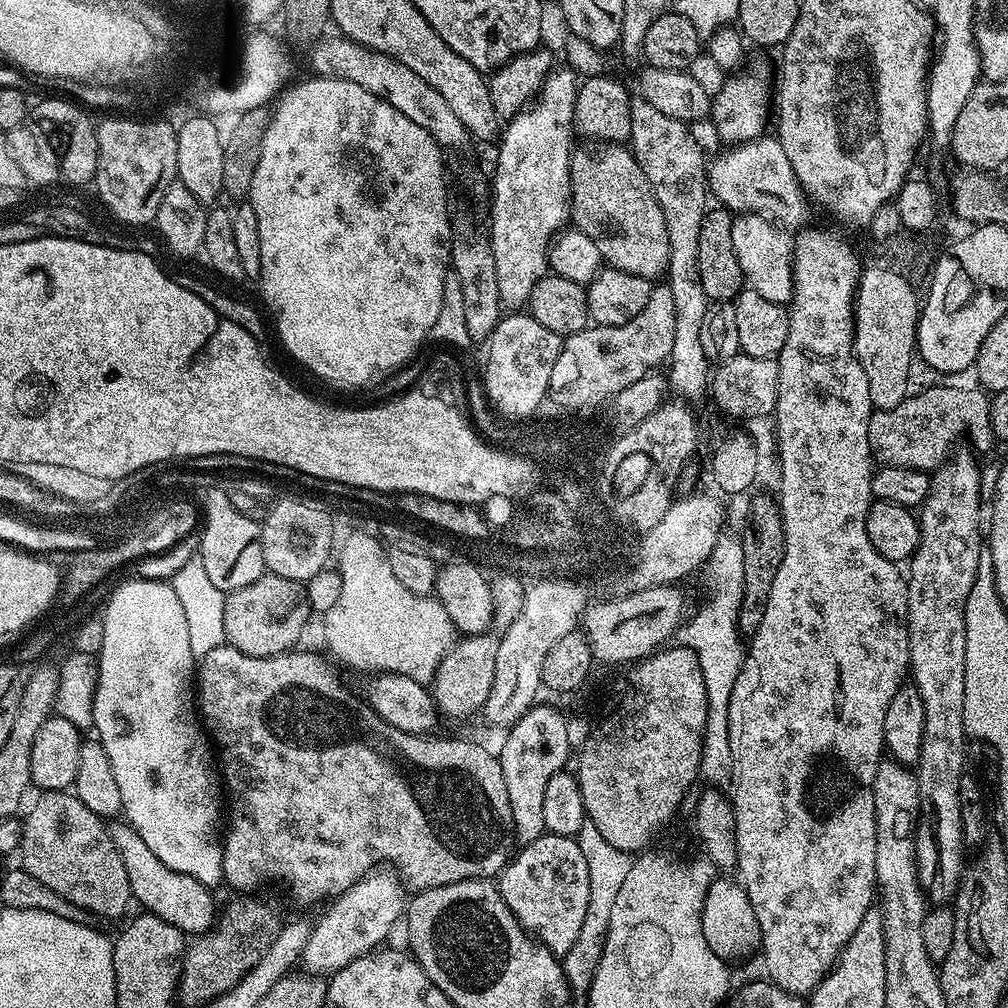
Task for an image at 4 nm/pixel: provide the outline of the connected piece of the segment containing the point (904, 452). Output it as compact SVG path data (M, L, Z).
M932 386L918 394L911 393L898 406L875 409L867 431L873 459L885 467L914 468L930 472L946 461L954 442L966 432L970 433L970 440L978 449L988 450L996 442L989 422L990 404L989 395L978 386L973 386L972 389L962 386Z

